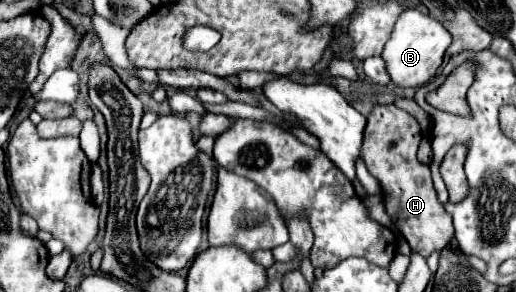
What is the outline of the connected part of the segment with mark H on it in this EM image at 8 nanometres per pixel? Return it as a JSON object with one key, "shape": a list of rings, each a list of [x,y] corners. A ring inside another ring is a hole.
{"shape":[[[394,104],[377,105],[367,117],[363,161],[369,173],[381,185],[389,217],[393,219],[401,235],[407,239],[413,253],[419,253],[427,259],[431,253],[441,251],[453,239],[455,233],[451,215],[437,199],[429,165],[417,161],[419,141],[421,141],[419,123],[407,111],[399,109]]]}

